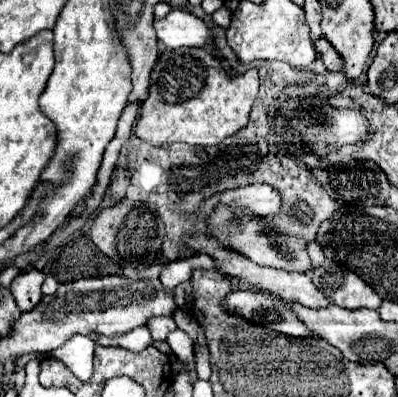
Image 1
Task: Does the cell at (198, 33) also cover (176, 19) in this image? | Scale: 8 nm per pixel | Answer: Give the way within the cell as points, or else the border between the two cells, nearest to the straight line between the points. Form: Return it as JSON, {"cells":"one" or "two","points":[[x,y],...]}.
{"cells":"one","points":[[189,21]]}

